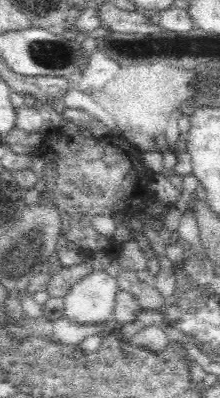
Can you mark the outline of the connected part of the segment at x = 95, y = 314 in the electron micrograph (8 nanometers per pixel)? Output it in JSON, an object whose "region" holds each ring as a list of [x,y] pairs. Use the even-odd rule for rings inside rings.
{"region":[[[93,270],[90,275],[84,276],[80,282],[74,284],[64,296],[64,316],[81,326],[110,326],[114,319],[117,290],[115,279],[106,273],[106,270]]]}

